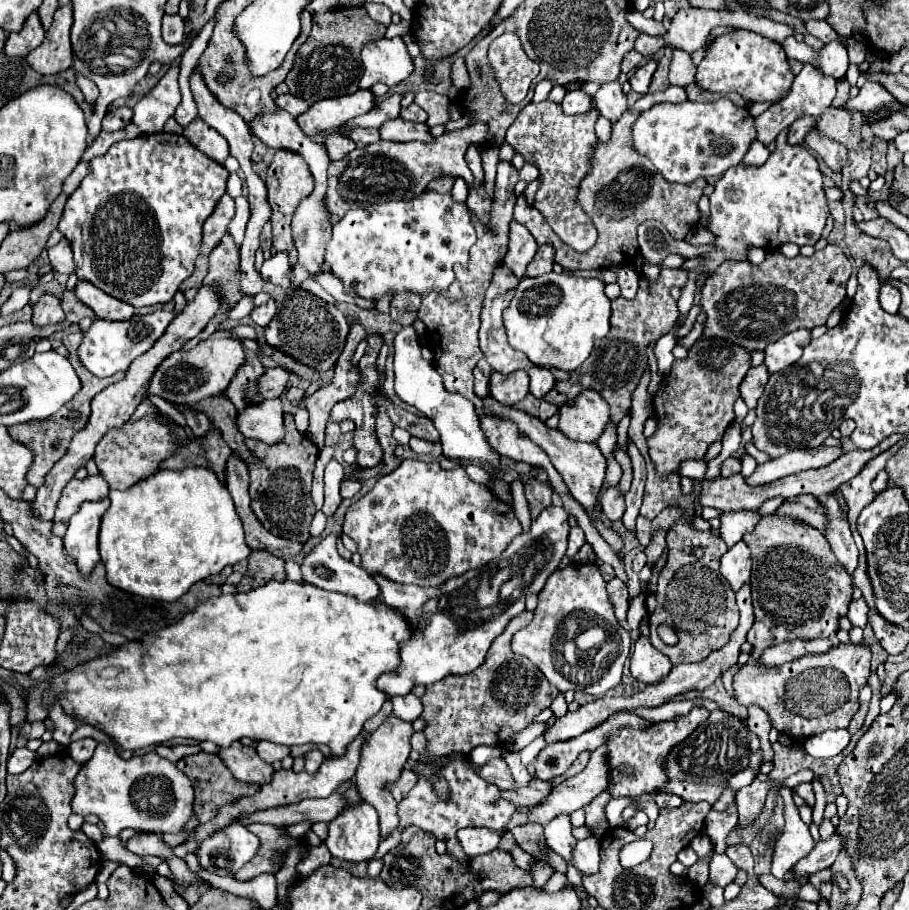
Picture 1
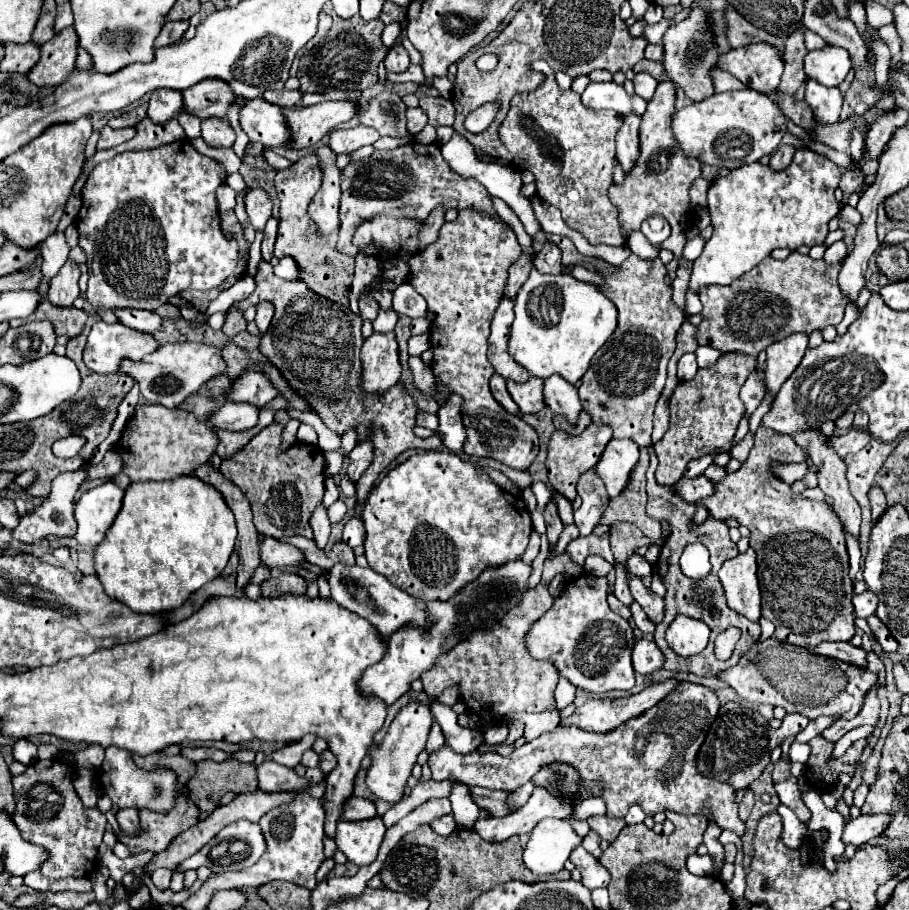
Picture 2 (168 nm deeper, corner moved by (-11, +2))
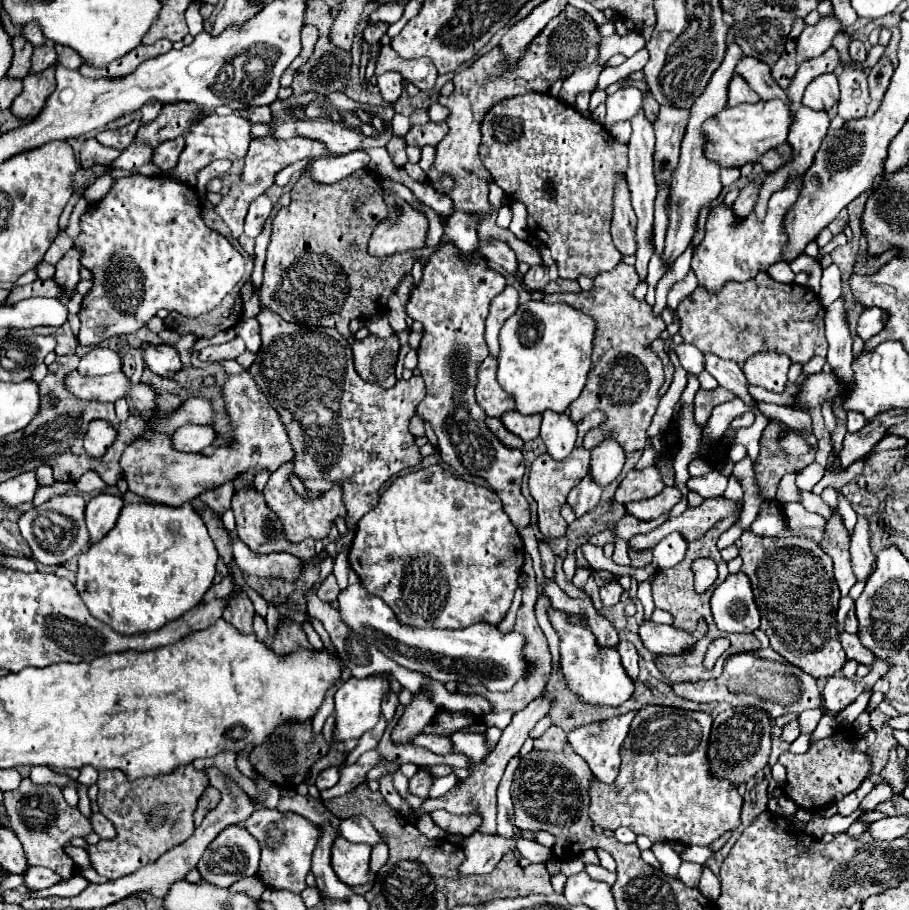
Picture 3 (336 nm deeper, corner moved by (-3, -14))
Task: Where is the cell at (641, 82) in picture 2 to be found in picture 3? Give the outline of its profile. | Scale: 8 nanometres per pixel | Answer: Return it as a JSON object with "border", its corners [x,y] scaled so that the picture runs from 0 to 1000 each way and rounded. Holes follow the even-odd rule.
{"border":[[[702,97],[680,99],[678,103],[669,105],[667,110],[667,134],[664,141],[671,143],[671,138],[678,132],[693,132],[697,130],[706,119],[706,101]]]}

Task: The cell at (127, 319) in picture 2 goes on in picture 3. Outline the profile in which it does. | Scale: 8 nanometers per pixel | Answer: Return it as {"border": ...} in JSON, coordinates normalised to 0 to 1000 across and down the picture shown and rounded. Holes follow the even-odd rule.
{"border":[[[156,376],[156,389],[161,402],[176,413],[189,413],[200,404],[196,387],[185,378]]]}

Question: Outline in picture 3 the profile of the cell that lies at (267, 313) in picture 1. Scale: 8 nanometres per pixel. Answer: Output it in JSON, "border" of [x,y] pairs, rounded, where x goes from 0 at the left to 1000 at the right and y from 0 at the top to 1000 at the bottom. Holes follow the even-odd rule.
{"border":[[[266,349],[257,358],[257,363],[271,376],[271,382],[275,387],[284,387],[284,382],[286,382],[286,356],[282,349]]]}

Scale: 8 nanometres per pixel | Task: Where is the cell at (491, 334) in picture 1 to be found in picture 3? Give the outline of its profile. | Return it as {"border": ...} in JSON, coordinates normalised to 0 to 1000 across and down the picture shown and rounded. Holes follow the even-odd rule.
{"border":[[[537,391],[526,404],[524,440],[532,448],[535,457],[552,457],[565,448],[563,435],[554,431],[546,418],[546,393]]]}

